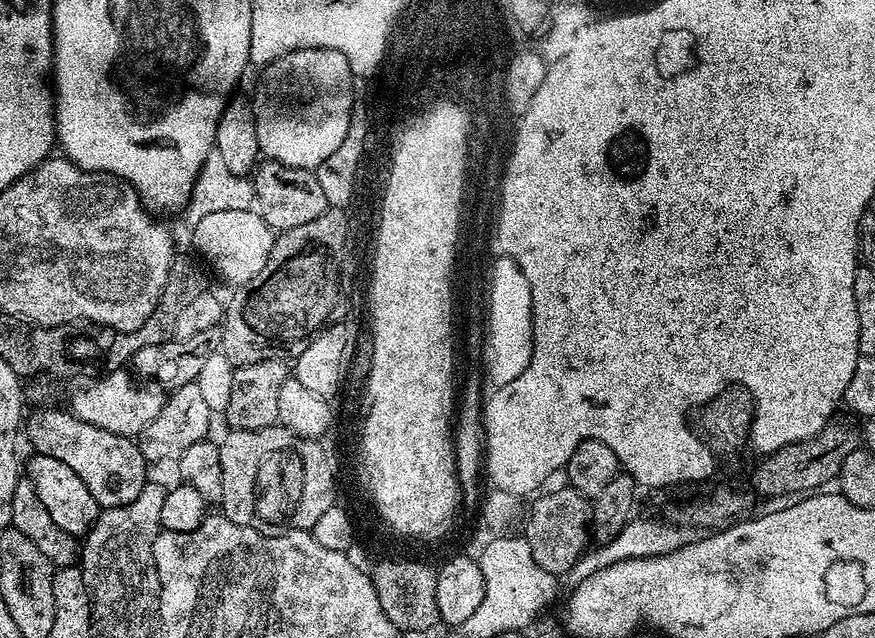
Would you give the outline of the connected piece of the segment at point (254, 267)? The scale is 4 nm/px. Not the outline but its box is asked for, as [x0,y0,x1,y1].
[191,209,275,286]

